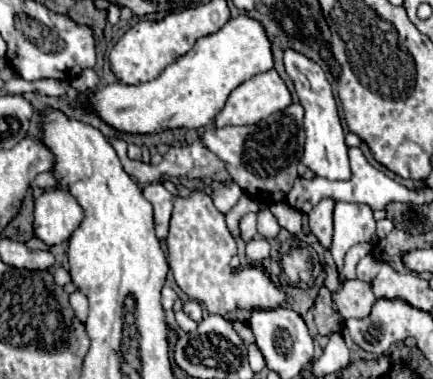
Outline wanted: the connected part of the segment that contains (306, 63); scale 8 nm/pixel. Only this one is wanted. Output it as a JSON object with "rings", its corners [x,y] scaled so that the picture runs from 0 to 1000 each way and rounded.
{"rings":[[[661,129],[656,140],[656,172],[661,193],[679,219],[684,251],[693,277],[702,282],[702,409],[697,430],[716,441],[730,462],[753,472],[808,472],[808,430],[804,430],[804,388],[794,377],[794,340],[781,309],[781,282],[762,235],[762,219],[744,187],[744,177],[697,140],[684,140],[674,129]]]}

